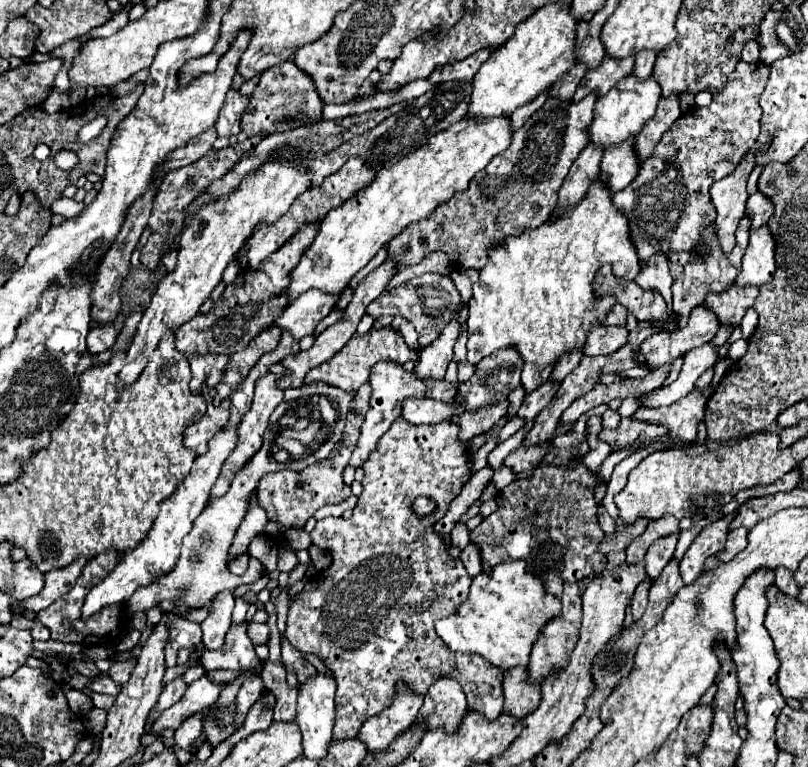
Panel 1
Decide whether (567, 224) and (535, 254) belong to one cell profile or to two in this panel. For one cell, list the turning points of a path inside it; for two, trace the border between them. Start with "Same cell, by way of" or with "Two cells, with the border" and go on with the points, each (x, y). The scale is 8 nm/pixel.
Same cell, by way of (550, 239)

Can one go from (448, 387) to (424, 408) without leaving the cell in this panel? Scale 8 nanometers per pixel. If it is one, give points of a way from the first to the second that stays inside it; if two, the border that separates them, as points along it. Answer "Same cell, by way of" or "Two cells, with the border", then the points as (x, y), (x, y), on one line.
Two cells, with the border (426, 397), (430, 399), (434, 398), (435, 400), (446, 403), (453, 403), (454, 401), (458, 400)

